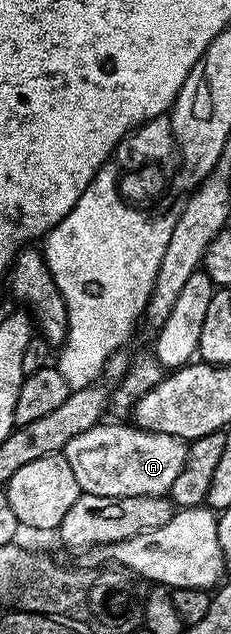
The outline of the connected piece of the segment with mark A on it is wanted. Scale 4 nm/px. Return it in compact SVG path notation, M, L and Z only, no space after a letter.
M133 423L127 425L93 425L68 443L64 456L76 483L83 493L105 497L165 497L170 492L176 475L184 469L187 442L179 437L153 433L139 429Z

